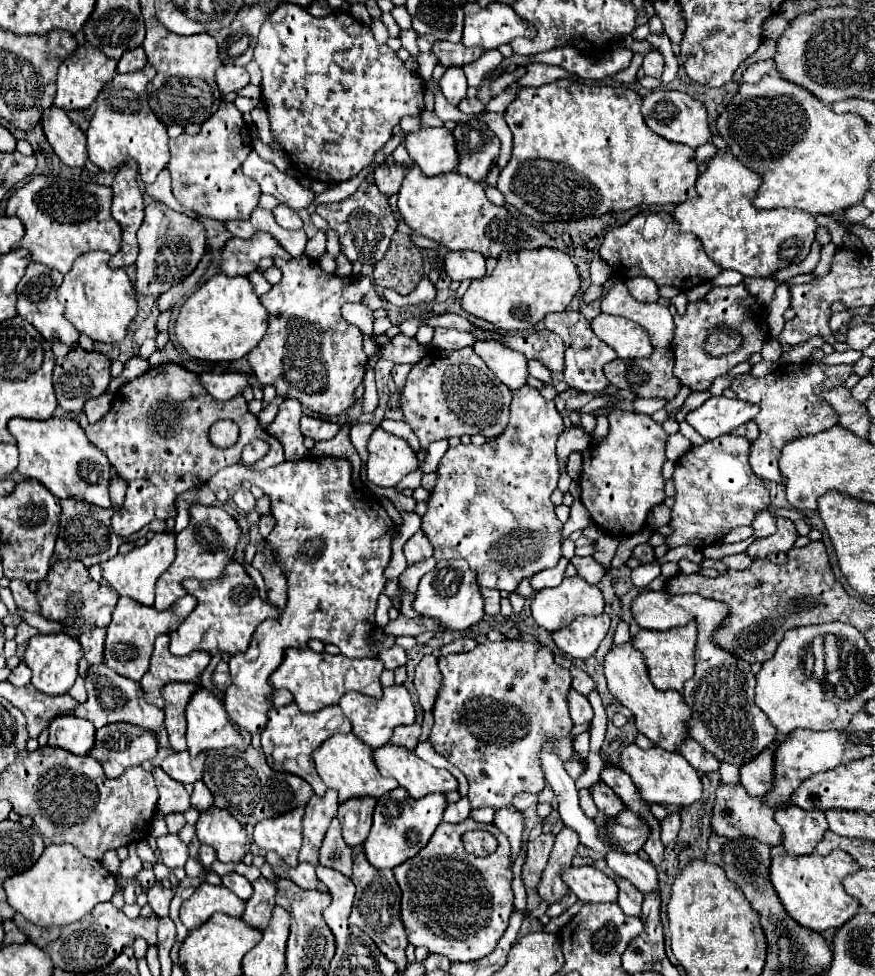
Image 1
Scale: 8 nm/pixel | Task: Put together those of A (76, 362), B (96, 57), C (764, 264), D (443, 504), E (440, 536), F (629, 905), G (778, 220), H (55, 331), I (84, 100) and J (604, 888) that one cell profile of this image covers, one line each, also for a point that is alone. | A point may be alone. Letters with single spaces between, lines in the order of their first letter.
A
B I
C G
D E
F
H
J

